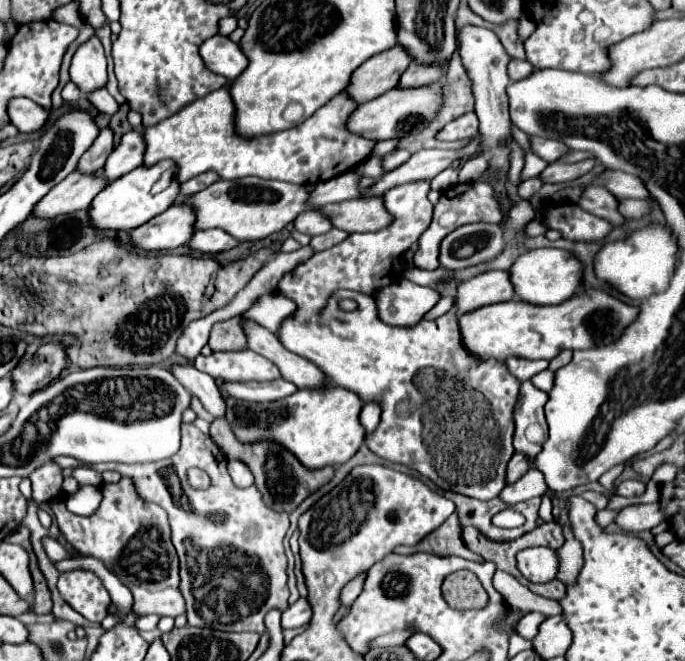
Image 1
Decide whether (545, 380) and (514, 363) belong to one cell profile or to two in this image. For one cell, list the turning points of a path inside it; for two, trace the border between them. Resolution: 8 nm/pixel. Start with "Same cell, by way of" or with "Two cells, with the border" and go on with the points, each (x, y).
Two cells, with the border (531, 380), (538, 373), (548, 370), (549, 368)

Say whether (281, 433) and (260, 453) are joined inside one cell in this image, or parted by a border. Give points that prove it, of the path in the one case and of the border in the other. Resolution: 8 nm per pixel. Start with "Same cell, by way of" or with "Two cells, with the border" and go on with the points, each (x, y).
Two cells, with the border (237, 439), (246, 445), (253, 445), (264, 441), (276, 442), (278, 445), (284, 446), (284, 449), (290, 451), (294, 457), (297, 457)

